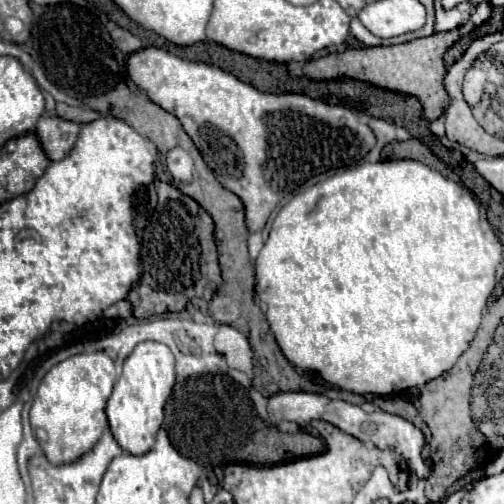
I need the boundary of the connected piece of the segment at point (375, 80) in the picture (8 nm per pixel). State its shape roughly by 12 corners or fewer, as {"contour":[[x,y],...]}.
{"contour":[[486,22],[398,46],[354,48],[304,64],[312,80],[356,78],[412,94],[428,122],[448,106],[444,52]]}

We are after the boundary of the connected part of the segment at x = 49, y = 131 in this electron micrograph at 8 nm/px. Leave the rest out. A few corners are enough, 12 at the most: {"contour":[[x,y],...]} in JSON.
{"contour":[[42,116],[38,142],[48,160],[72,150],[80,126],[58,116]]}

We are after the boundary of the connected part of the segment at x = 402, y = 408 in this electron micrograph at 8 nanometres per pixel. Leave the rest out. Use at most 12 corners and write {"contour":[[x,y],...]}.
{"contour":[[374,396],[372,402],[390,414],[408,418],[430,440],[430,430],[412,402]]}

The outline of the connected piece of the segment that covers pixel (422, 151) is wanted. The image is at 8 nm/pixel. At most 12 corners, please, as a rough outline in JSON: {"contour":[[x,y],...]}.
{"contour":[[420,140],[394,142],[394,158],[410,158],[446,178],[460,178]]}

